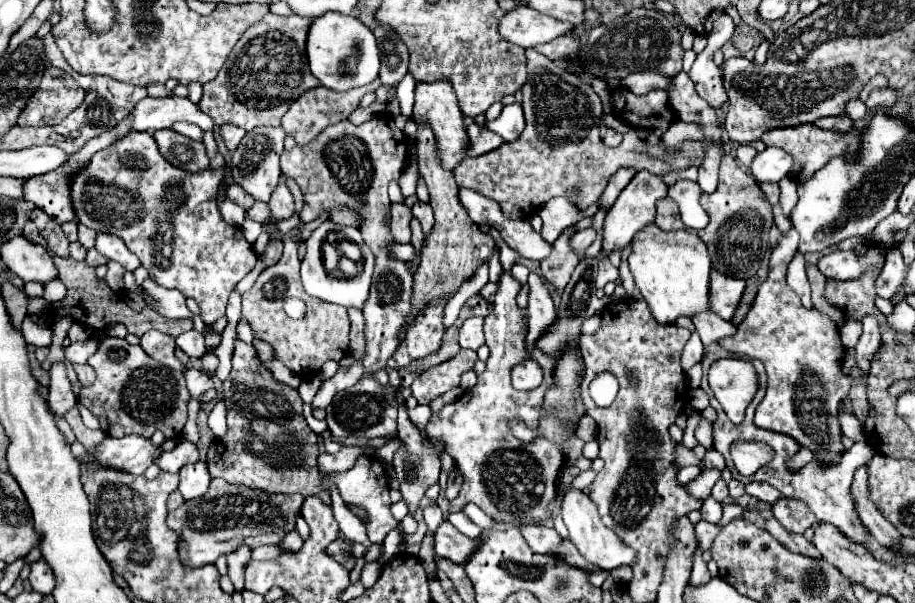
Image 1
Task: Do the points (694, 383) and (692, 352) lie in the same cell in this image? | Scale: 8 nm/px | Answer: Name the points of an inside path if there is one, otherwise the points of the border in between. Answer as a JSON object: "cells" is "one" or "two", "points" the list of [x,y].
{"cells":"two","points":[[685,373],[687,373],[694,365],[702,361]]}

